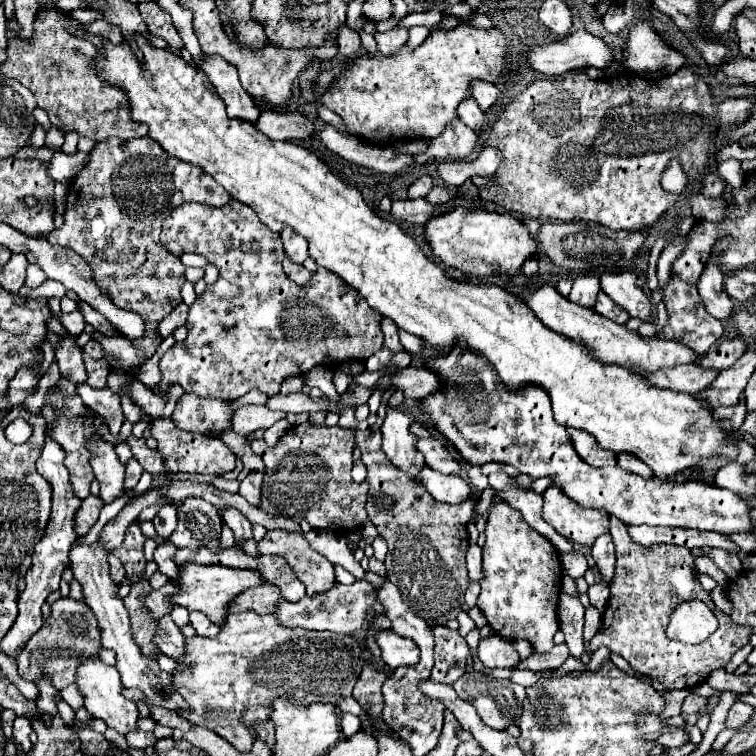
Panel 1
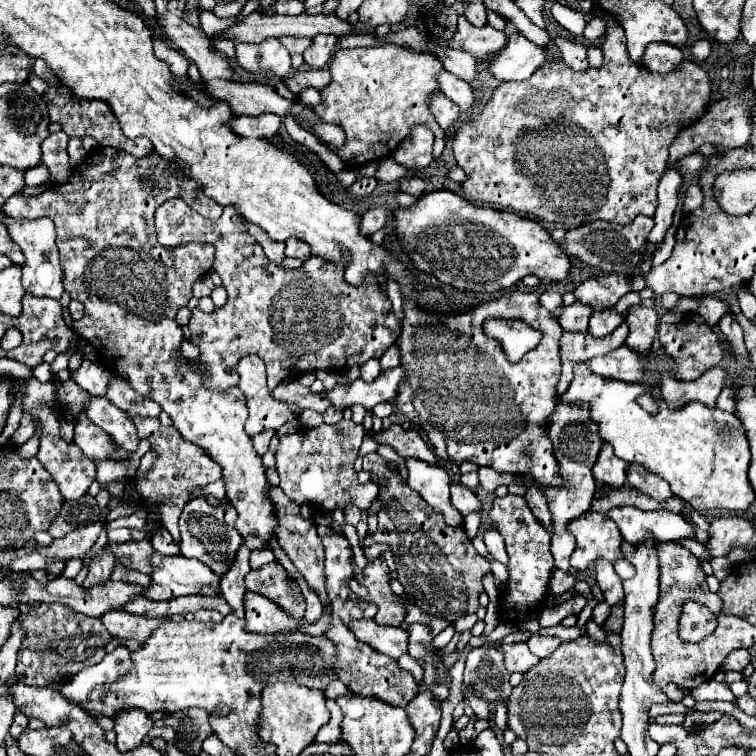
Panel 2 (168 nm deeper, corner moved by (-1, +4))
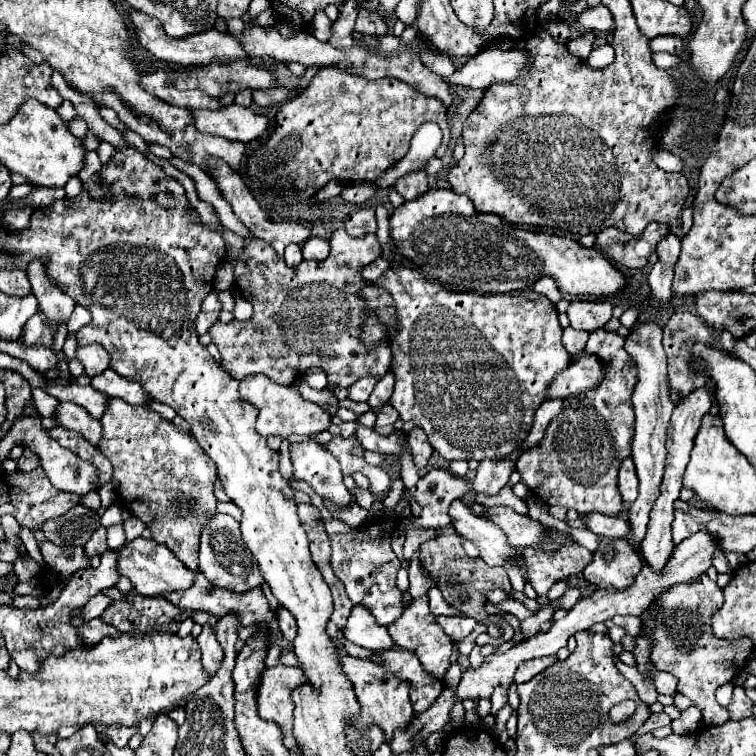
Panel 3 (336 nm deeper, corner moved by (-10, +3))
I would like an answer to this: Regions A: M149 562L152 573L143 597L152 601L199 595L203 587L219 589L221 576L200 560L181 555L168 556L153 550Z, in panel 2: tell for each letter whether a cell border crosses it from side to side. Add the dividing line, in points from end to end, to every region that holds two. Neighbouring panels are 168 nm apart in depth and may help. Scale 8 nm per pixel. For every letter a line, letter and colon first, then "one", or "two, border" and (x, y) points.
A: one

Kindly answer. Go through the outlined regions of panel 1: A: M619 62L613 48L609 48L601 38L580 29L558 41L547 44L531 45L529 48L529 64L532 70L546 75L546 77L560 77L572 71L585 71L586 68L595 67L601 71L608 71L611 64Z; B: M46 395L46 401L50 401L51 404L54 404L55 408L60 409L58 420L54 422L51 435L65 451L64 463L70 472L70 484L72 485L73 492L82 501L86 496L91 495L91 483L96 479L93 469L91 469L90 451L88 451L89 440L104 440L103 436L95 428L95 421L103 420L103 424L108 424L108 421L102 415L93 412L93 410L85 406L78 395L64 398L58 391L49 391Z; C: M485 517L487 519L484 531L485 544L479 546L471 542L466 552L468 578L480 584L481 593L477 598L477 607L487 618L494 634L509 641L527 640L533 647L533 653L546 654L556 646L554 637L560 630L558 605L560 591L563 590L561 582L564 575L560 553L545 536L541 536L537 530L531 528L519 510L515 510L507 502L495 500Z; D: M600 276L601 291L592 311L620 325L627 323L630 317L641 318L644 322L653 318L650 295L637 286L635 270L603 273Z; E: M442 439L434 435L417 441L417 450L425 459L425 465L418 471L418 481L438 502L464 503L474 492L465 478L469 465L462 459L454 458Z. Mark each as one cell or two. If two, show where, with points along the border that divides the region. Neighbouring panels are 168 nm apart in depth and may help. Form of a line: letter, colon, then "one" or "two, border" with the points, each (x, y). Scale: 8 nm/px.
A: one
B: one
C: two, border (482, 546), (481, 577), (477, 580)
D: two, border (601, 291), (604, 291), (618, 303), (630, 316)
E: two, border (425, 465), (429, 465), (443, 473), (452, 473), (464, 477)

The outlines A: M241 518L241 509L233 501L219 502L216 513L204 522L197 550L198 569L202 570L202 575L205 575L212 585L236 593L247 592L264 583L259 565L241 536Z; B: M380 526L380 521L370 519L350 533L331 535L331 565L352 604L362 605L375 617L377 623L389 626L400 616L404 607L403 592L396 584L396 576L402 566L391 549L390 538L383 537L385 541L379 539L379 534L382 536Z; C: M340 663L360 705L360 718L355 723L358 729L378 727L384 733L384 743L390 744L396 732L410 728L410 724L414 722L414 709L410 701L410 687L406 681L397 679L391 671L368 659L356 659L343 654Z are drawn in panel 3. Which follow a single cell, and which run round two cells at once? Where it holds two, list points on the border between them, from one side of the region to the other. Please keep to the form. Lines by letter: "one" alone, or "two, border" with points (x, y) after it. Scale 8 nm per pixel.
A: two, border (216, 512), (225, 512), (239, 522)
B: one
C: one

